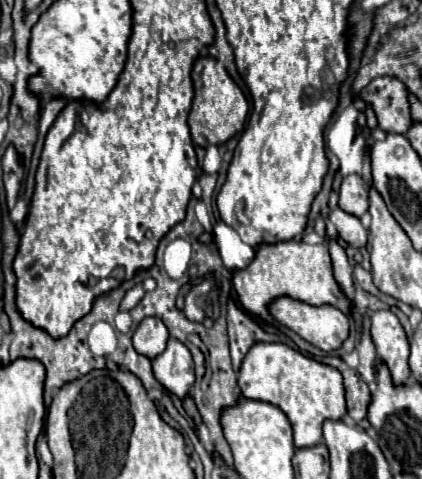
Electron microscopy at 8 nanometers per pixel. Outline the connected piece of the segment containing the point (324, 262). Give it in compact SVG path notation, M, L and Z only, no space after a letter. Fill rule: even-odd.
M284 241L276 245L260 245L254 261L246 269L234 271L232 281L234 281L234 287L238 291L238 297L244 309L264 319L266 323L274 323L274 325L278 323L270 315L270 303L280 297L288 297L288 295L296 301L302 301L314 307L322 307L322 305L338 307L340 311L350 313L352 317L352 303L334 279L332 261L330 261L326 243L308 245L302 241Z

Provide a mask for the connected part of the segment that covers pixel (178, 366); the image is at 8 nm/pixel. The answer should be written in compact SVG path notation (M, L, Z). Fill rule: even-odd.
M168 339L168 347L152 361L156 379L174 395L184 399L188 387L194 383L194 361L188 347L176 339Z

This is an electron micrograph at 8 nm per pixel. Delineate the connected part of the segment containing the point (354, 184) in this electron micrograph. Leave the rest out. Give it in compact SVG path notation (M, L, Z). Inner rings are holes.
M348 175L342 179L340 185L340 209L344 209L350 215L362 217L368 211L368 189L358 175Z

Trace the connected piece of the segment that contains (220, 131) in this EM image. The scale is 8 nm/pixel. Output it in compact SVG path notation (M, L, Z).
M198 57L192 67L192 83L194 83L194 107L192 107L192 141L200 147L220 145L228 141L234 133L244 129L248 119L248 99L242 89L234 83L222 63L214 57Z

